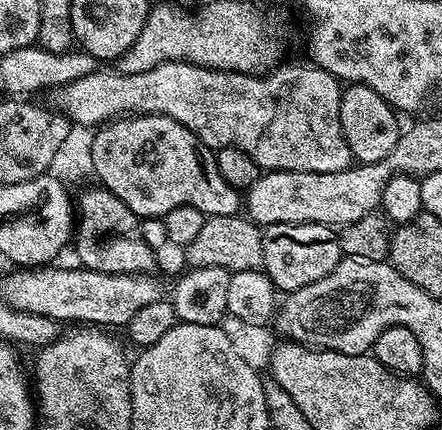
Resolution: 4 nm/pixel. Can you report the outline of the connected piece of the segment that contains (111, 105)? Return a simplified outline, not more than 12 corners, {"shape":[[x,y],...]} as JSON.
{"shape":[[163,63],[51,88],[73,124],[165,115],[270,171],[353,166],[341,80]]}

